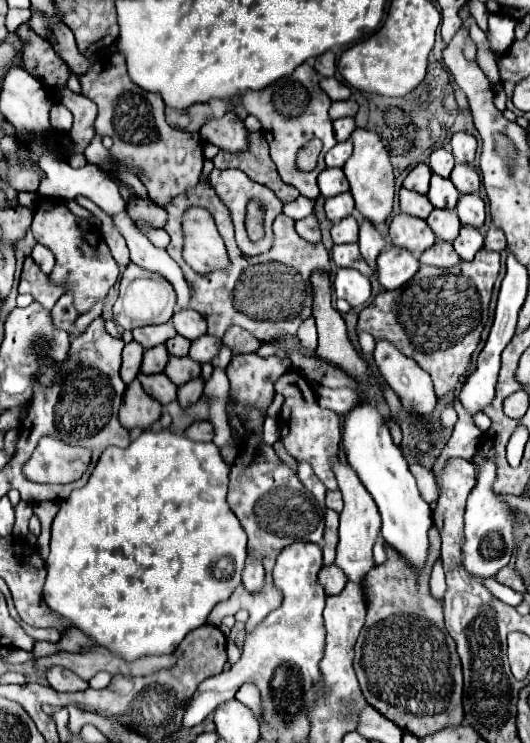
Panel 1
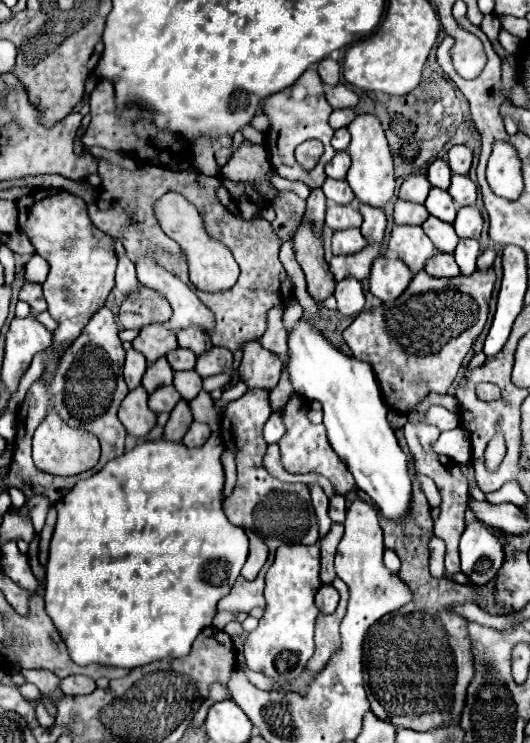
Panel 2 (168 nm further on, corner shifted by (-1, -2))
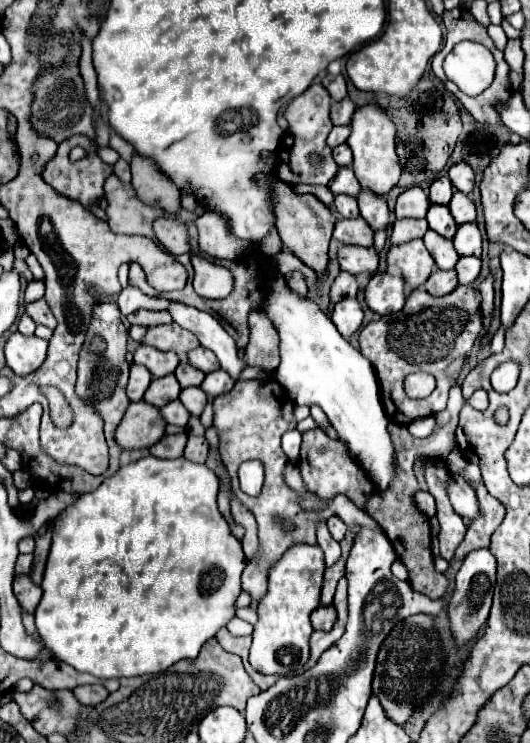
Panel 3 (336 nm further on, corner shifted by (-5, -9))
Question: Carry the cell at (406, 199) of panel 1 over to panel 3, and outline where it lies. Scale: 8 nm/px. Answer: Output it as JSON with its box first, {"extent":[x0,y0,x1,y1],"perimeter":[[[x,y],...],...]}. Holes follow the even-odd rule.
{"extent":[390,220,428,244],"perimeter":[[[396,220],[394,222],[394,228],[392,228],[392,236],[390,236],[390,240],[392,240],[392,244],[402,244],[402,242],[410,242],[410,240],[414,240],[414,238],[422,238],[424,234],[426,234],[426,230],[428,230],[428,222],[426,220]]]}

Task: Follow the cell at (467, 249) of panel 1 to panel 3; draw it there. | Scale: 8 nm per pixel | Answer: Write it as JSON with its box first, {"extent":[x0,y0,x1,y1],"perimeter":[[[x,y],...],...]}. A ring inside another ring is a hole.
{"extent":[456,256,480,284],"perimeter":[[[462,256],[456,264],[456,272],[458,272],[458,282],[460,284],[472,284],[480,274],[480,258]]]}

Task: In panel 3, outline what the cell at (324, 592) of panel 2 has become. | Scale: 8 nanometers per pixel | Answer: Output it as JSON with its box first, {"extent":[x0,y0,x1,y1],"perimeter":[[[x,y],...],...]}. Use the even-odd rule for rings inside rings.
{"extent":[312,604,336,630],"perimeter":[[[332,604],[330,606],[318,606],[312,612],[314,630],[332,630],[334,622],[336,622],[336,608]]]}

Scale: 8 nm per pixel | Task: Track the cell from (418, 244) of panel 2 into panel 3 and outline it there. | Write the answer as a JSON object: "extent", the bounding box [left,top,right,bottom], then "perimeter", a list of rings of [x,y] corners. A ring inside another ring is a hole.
{"extent":[388,238,434,290],"perimeter":[[[416,238],[412,242],[392,246],[388,250],[388,266],[398,268],[402,278],[406,280],[408,290],[414,290],[428,280],[428,276],[434,268],[434,262],[432,262],[424,242]]]}

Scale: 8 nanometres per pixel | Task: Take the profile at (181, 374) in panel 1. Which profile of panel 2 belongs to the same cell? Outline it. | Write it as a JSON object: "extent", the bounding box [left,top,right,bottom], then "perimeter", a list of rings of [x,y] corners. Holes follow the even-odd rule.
{"extent":[174,371,202,401],"perimeter":[[[182,371],[174,375],[174,387],[186,401],[192,401],[202,389],[202,379],[194,371]]]}

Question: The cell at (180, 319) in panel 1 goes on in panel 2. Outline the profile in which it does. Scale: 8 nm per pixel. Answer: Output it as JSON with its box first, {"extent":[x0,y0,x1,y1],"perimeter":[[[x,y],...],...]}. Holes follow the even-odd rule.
{"extent":[176,327,212,355],"perimeter":[[[198,327],[182,329],[182,331],[178,331],[176,337],[178,337],[178,345],[180,347],[186,347],[186,349],[194,351],[196,355],[202,355],[204,351],[208,351],[212,347],[210,337],[204,331],[200,331]]]}

